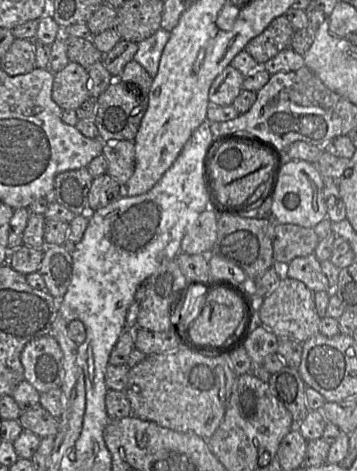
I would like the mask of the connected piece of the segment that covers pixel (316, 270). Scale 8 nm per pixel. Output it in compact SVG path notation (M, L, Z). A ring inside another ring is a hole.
M314 253L290 261L285 266L285 277L303 282L312 292L330 291L328 279Z

